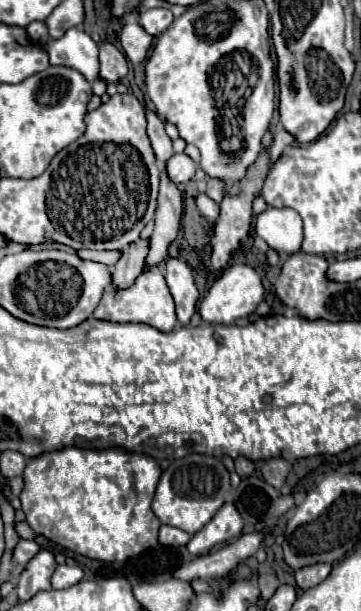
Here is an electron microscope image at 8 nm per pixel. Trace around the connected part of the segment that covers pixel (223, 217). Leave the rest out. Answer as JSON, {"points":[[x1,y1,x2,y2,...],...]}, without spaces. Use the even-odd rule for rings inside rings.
{"points":[[268,130,266,136,262,138,264,150,260,152,258,160,246,170,246,176,240,180,236,194,224,196,224,200,222,200,220,218,218,218,218,222,216,222,216,232,214,232,214,238,212,238,212,266,214,266,214,272,222,270,222,268,228,264,230,256,240,248,240,240,246,238,248,232,250,232,250,224,252,224,252,216,254,216,254,212,252,212,252,202,254,202,254,198,258,198,258,196,262,194,262,184,264,184,264,178,266,178,266,174,268,174,268,170,270,170,268,148,270,148,270,144,272,144,272,138,274,138,274,130]]}

